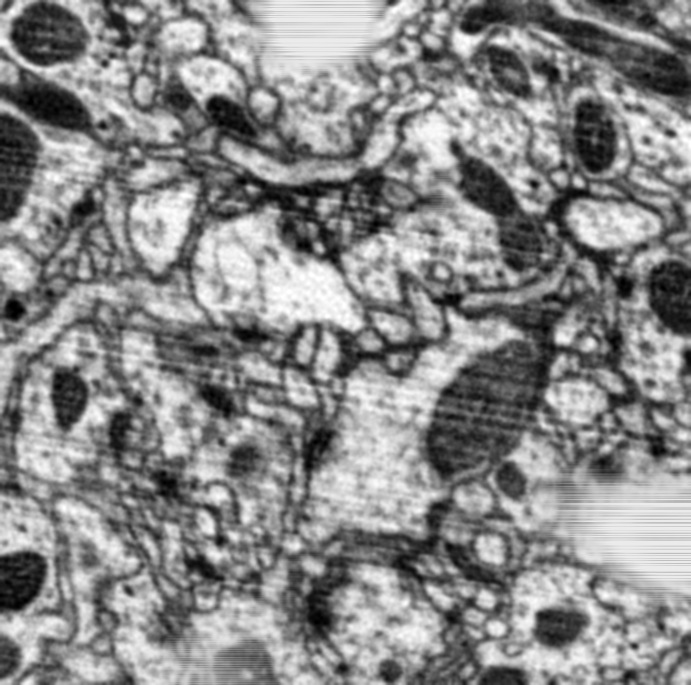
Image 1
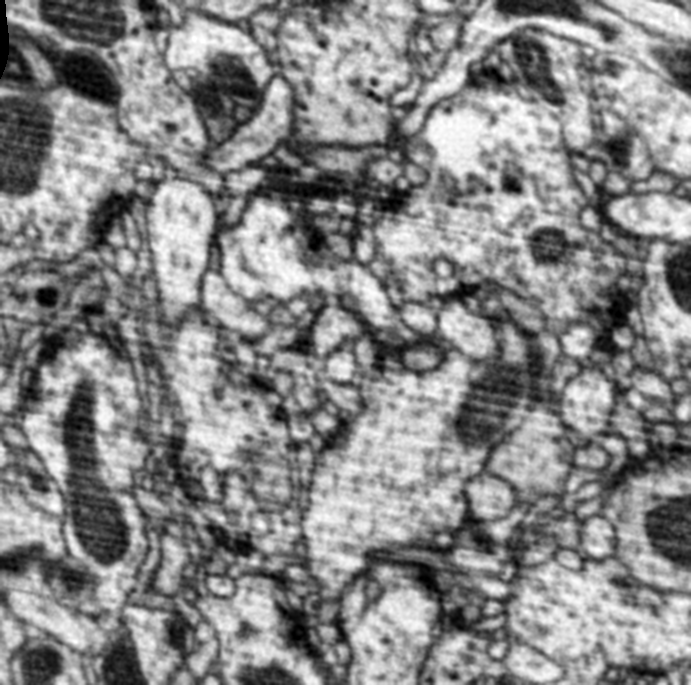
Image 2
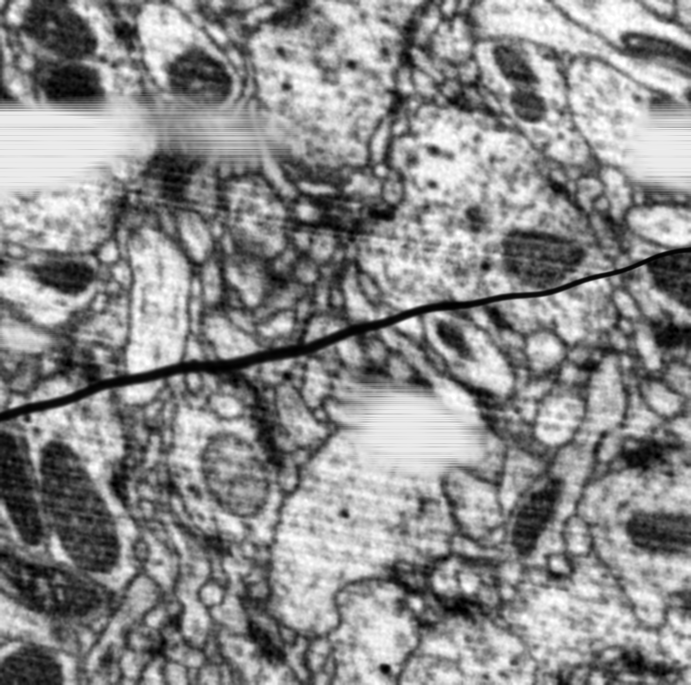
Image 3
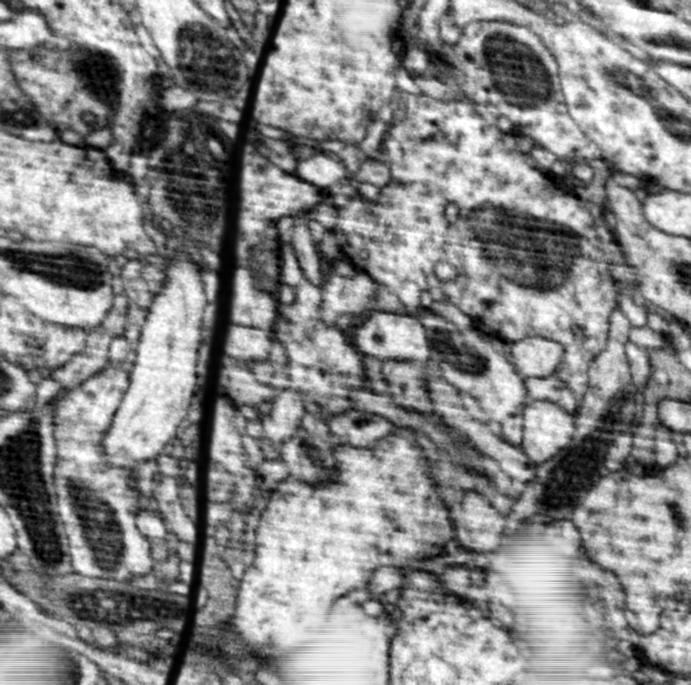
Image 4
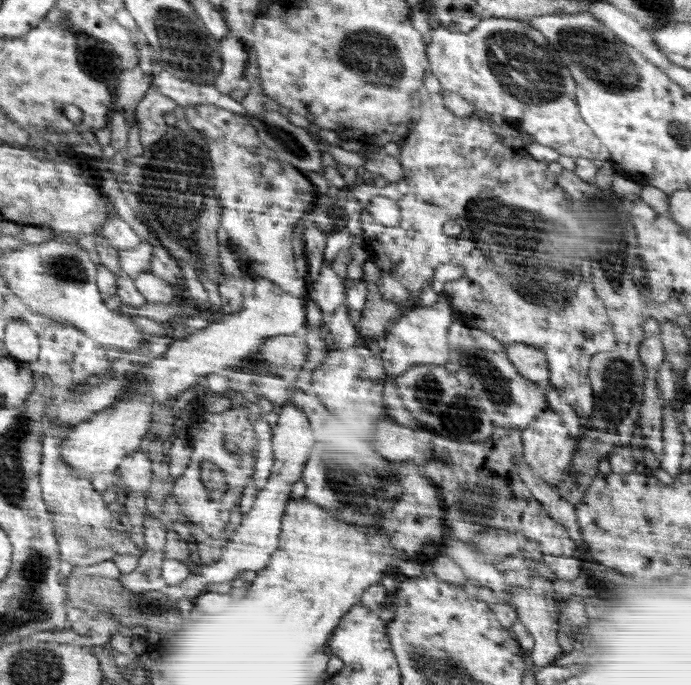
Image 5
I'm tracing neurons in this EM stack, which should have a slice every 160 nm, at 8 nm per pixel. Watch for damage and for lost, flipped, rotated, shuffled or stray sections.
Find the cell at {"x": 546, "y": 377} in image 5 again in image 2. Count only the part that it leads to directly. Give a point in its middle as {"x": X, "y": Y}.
{"x": 577, "y": 342}

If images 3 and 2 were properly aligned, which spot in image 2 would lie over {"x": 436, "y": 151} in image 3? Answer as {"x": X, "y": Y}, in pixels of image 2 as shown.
{"x": 458, "y": 133}

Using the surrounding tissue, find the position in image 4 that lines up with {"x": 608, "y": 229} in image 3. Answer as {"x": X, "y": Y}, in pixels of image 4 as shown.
{"x": 601, "y": 221}

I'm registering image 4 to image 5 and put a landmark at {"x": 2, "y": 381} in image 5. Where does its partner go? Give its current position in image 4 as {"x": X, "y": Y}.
{"x": 13, "y": 383}

